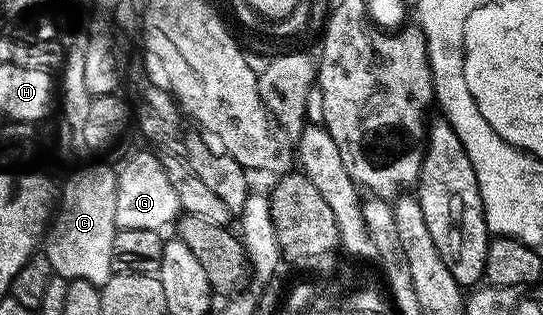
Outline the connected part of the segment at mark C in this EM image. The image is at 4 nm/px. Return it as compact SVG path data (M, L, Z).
M84 164L64 184L58 207L42 241L42 254L50 262L53 273L62 279L85 280L94 285L106 283L113 274L112 247L118 231L117 173L104 164Z

